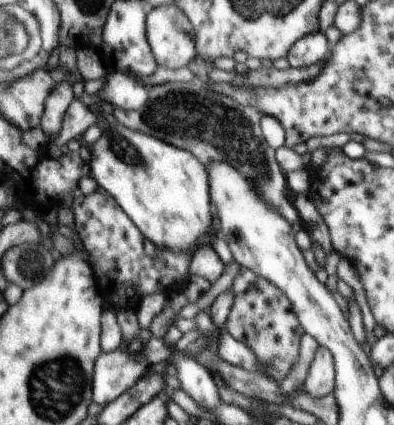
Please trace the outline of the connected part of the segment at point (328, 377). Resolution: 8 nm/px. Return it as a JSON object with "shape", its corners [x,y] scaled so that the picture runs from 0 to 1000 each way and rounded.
{"shape":[[[810,814],[782,868],[769,918],[797,939],[822,934],[845,925],[848,896],[853,896],[853,868],[843,833],[827,816]]]}

